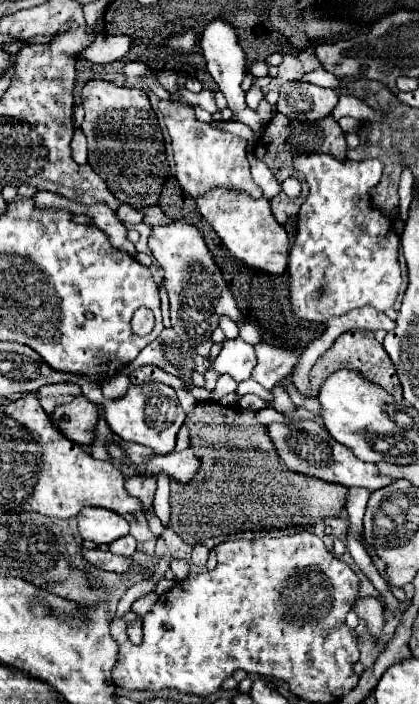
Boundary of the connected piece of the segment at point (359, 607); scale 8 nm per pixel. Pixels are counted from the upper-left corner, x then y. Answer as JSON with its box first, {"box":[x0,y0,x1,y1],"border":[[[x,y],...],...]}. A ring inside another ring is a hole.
{"box":[353,596,385,638],"border":[[[365,596],[365,598],[357,598],[357,602],[353,604],[353,612],[365,622],[367,632],[373,638],[379,638],[383,634],[383,626],[385,626],[385,618],[383,618],[383,608],[379,598],[375,596]]]}

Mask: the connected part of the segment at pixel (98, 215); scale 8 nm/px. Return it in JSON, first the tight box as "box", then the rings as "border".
{"box":[83,204,137,256],"border":[[[93,204],[93,206],[87,206],[87,214],[83,214],[83,216],[87,216],[93,226],[97,226],[99,230],[103,230],[103,232],[109,236],[111,244],[113,244],[117,250],[127,252],[127,254],[131,254],[131,256],[137,254],[135,244],[129,242],[127,236],[125,236],[127,228],[117,220],[115,210],[107,208],[107,204]]]}

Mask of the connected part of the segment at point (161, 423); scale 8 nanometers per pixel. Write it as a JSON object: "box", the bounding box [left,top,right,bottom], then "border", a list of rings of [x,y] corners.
{"box":[64,376,185,454],"border":[[[72,376],[75,376],[75,378],[71,378],[71,382],[64,383],[77,384],[81,388],[83,395],[90,402],[94,404],[103,404],[103,406],[105,406],[105,418],[107,418],[107,424],[109,424],[111,430],[113,430],[115,434],[119,434],[123,440],[127,440],[127,442],[137,442],[137,444],[143,444],[143,446],[149,446],[149,448],[153,448],[157,454],[169,454],[169,452],[173,450],[173,446],[175,446],[175,436],[177,436],[179,428],[181,428],[183,422],[185,422],[185,412],[181,410],[179,398],[177,398],[177,394],[175,394],[175,390],[173,390],[171,386],[167,386],[167,384],[163,384],[163,382],[131,384],[125,396],[115,398],[115,400],[106,400],[102,395],[101,384],[92,382],[86,376]]]}

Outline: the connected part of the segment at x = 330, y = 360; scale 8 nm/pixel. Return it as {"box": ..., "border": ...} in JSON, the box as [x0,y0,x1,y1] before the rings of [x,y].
{"box":[309,330,403,402],"border":[[[351,330],[343,336],[339,336],[339,340],[335,340],[335,344],[317,360],[317,364],[313,366],[309,380],[311,380],[311,396],[319,396],[319,386],[323,384],[323,380],[327,376],[331,376],[331,372],[337,372],[339,368],[349,368],[349,370],[357,370],[361,376],[365,376],[369,382],[385,388],[397,402],[403,400],[401,394],[401,384],[395,372],[395,366],[391,362],[391,358],[387,356],[385,348],[375,340],[373,332],[365,332],[365,330]]]}

